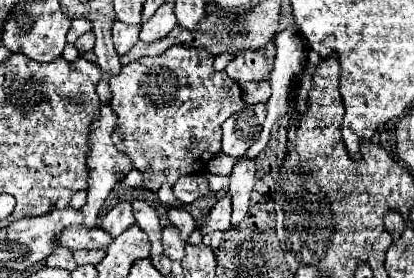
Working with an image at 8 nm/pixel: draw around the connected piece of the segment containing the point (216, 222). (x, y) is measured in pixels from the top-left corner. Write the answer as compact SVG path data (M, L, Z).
M225 195L213 205L213 209L209 211L209 215L207 215L207 219L205 219L205 223L201 225L199 231L201 231L201 235L225 231L225 229L231 227L229 219L231 219L231 197Z

